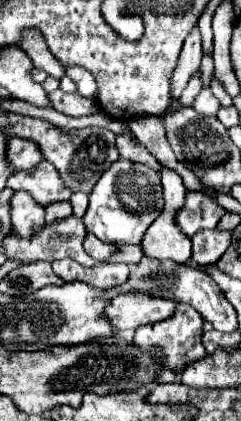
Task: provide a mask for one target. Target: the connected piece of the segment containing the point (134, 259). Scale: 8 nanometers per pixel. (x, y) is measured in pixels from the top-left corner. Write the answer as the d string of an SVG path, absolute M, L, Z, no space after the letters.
M127 245L127 247L119 247L119 251L109 259L109 263L135 265L141 261L141 257L143 257L143 249L139 245Z

